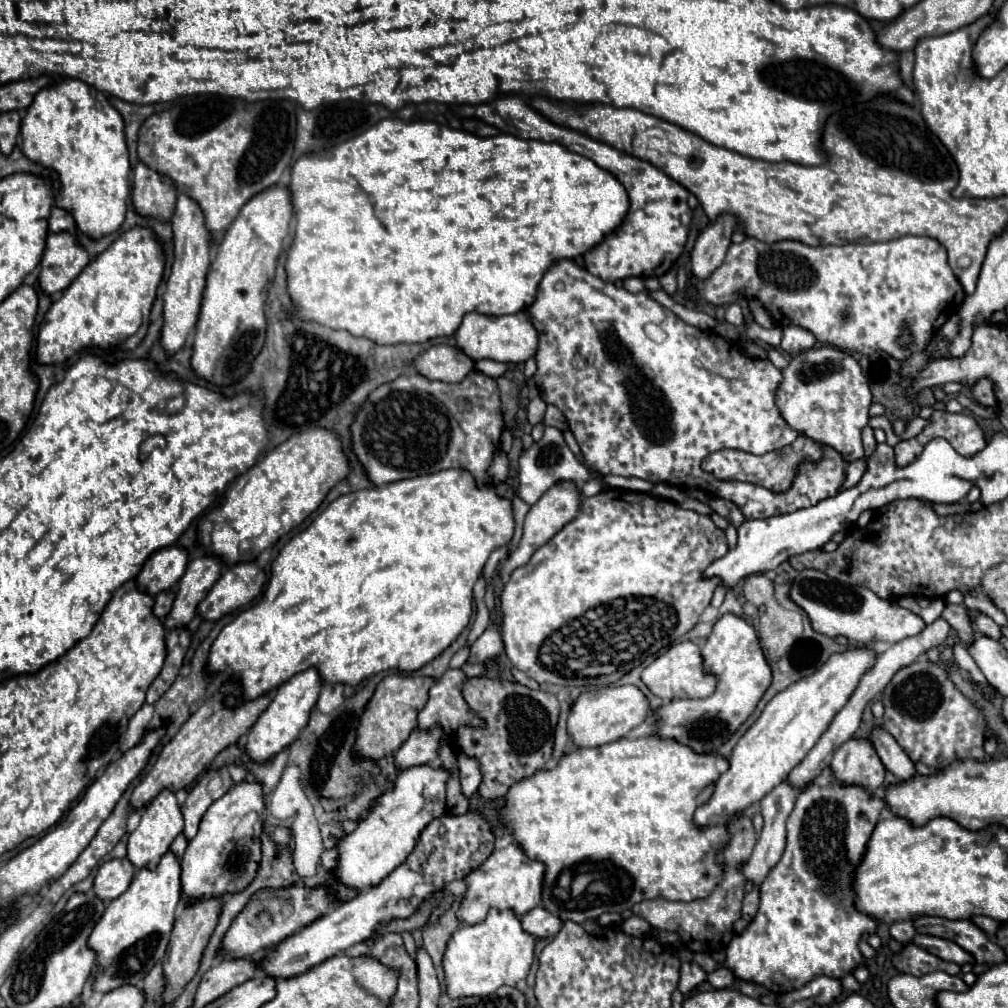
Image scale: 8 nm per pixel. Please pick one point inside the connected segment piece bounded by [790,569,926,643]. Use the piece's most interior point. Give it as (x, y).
(835, 608)

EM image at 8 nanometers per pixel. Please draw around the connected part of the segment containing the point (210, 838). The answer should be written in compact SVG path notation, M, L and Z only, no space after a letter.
M258 779L236 783L224 797L214 801L202 817L198 835L188 843L188 849L182 857L182 893L188 901L204 899L204 897L220 897L234 891L244 889L248 881L256 875L256 865L260 863L260 833L264 823L264 793L262 783Z

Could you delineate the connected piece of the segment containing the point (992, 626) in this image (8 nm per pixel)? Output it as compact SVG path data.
M972 611L972 615L974 615L974 621L972 621L974 631L978 631L980 635L986 635L986 637L990 637L990 639L1000 641L1002 631L1000 631L1000 627L998 627L988 615L982 615L982 613L978 613L978 611Z

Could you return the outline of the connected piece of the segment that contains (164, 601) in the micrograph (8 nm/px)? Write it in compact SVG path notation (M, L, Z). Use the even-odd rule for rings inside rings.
M172 589L162 591L162 593L158 593L158 595L156 595L156 605L154 605L154 613L156 613L156 617L164 619L164 617L172 611L174 597L176 597L176 593L174 593Z

